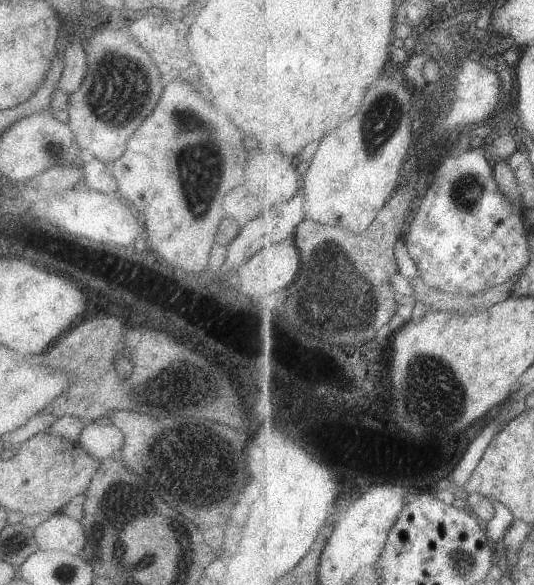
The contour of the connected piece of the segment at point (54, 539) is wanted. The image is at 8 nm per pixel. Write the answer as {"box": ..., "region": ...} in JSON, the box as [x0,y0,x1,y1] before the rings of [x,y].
{"box":[32,514,86,555],"region":[[[64,514],[50,516],[32,529],[37,550],[63,550],[79,555],[86,539],[83,526]]]}

